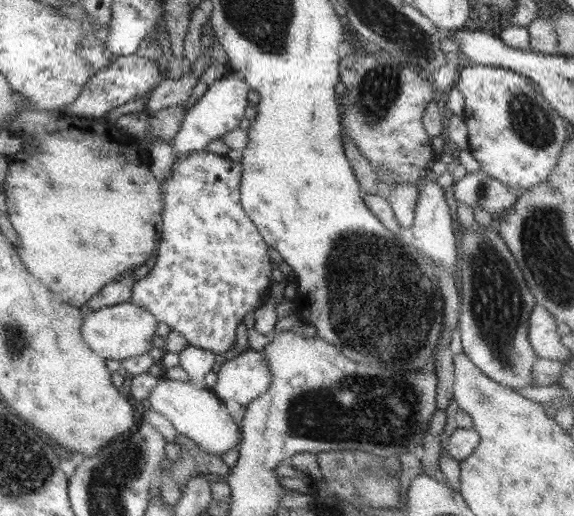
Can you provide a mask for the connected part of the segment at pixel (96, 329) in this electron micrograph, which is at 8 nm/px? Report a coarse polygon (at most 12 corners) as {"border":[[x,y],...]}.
{"border":[[132,302],[88,313],[83,340],[104,359],[152,349],[159,321]]}

